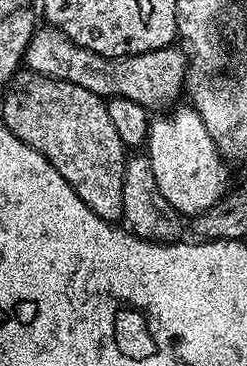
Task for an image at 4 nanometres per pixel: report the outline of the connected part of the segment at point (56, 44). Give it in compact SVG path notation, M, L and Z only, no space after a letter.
M48 24L35 30L29 47L26 48L23 62L32 73L79 84L79 88L87 88L87 92L106 100L126 98L147 108L172 107L172 102L180 94L182 97L187 86L187 59L184 49L176 45L164 46L142 54L128 54L122 58L108 58L75 44L70 38L63 36L63 32Z

